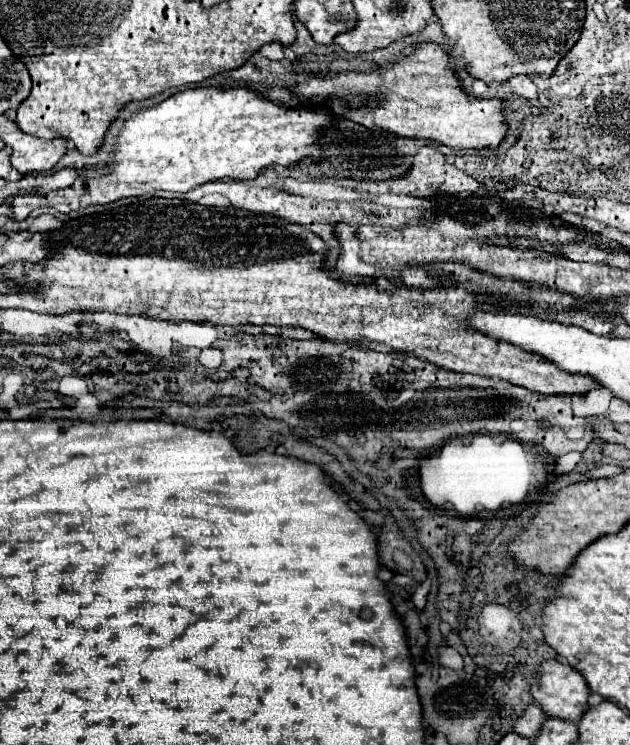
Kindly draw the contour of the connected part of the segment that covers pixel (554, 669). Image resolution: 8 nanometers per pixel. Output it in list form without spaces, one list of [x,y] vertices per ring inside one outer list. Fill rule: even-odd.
[[[543,661],[537,669],[539,679],[533,689],[535,701],[545,707],[549,717],[557,719],[571,719],[577,723],[583,713],[587,711],[587,699],[591,689],[585,677],[573,669],[569,663],[561,661]]]

